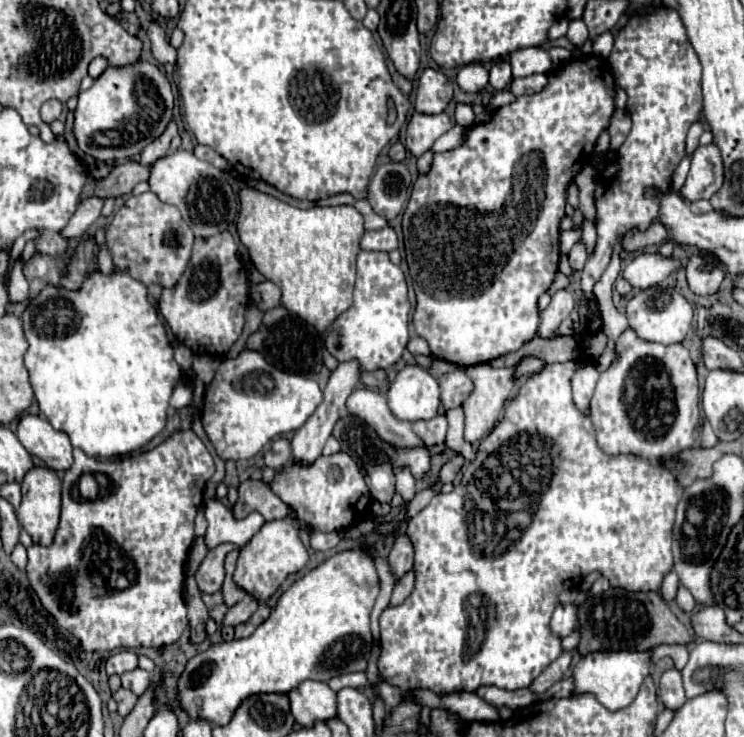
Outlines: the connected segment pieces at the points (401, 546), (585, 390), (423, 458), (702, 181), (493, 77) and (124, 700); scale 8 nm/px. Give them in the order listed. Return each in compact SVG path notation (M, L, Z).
M406 533L396 535L388 561L390 561L396 577L402 577L406 571L412 569L412 565L414 565L414 545L412 545L412 541Z
M578 365L572 375L572 391L574 391L574 403L578 409L586 411L590 397L594 393L596 381L598 381L598 369L594 365Z
M394 449L394 453L394 465L408 465L416 479L420 479L430 469L432 449Z
M714 143L706 147L698 147L692 155L690 173L686 177L686 185L682 187L682 197L686 201L710 199L720 191L724 183L724 165L722 155Z
M496 59L490 67L490 85L496 89L496 91L502 91L510 85L512 81L512 67L510 67L510 61L508 59Z
M118 689L112 697L114 697L116 703L118 703L118 715L120 715L120 717L130 715L130 711L134 709L134 705L138 703L138 697L136 697L130 689Z

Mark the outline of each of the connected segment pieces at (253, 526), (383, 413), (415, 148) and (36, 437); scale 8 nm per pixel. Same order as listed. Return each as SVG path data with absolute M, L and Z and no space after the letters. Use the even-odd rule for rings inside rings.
M206 499L204 515L208 521L208 531L206 531L208 549L220 543L236 543L237 546L243 547L264 525L264 517L256 511L245 519L234 519L232 511L220 499Z
M356 389L348 401L346 407L350 413L362 417L378 435L382 441L386 441L392 447L426 447L418 435L410 429L408 421L396 419L386 403L386 397L372 389Z
M414 113L410 123L408 123L408 133L406 133L406 147L414 157L420 157L424 151L428 151L434 141L450 131L452 119L446 113L438 115L426 115L426 113Z
M24 415L18 421L16 437L24 449L32 457L38 457L46 467L66 471L72 465L72 445L68 435L54 431L46 419L38 415Z

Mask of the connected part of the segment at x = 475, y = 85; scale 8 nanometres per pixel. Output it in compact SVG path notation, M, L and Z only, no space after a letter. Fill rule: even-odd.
M470 63L470 65L464 65L458 71L456 81L458 81L462 91L476 93L476 91L480 91L480 89L484 89L488 85L488 71L486 71L486 67L482 63Z

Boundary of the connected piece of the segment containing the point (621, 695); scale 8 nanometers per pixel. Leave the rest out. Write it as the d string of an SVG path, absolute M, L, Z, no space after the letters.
M652 649L650 651L594 651L590 655L584 655L578 665L574 667L574 681L576 689L574 693L594 693L596 699L610 711L622 709L630 705L646 679L654 671L652 663Z

